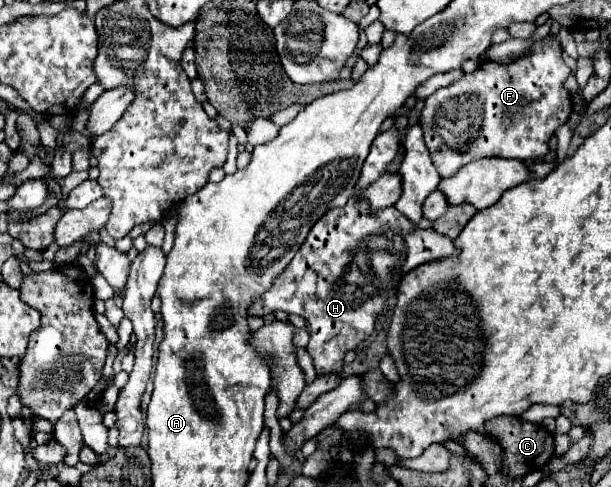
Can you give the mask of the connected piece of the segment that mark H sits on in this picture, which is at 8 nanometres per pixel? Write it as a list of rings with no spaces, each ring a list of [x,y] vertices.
[[[350,198],[344,208],[328,210],[312,226],[288,270],[248,308],[248,314],[264,318],[270,312],[282,310],[302,316],[310,332],[306,350],[312,356],[316,372],[320,376],[338,374],[344,354],[372,334],[384,302],[396,296],[402,276],[420,264],[448,256],[456,256],[456,246],[442,234],[420,230],[394,206],[372,212],[368,200],[356,202]]]

